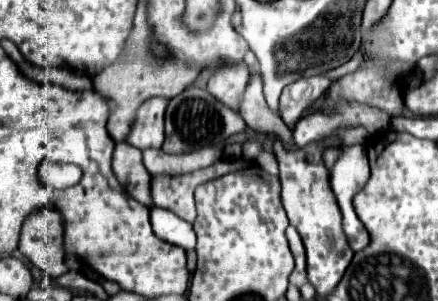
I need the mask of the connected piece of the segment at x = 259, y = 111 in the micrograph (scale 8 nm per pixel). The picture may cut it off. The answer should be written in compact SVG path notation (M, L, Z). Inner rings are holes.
M252 73L250 75L250 81L246 85L246 91L242 95L242 101L240 101L240 107L238 107L238 113L244 117L244 121L248 123L250 129L256 129L258 133L268 133L268 131L274 131L280 139L284 141L290 141L292 139L292 133L290 129L280 121L280 117L276 117L266 101L264 101L264 93L262 93L262 75L260 73Z

